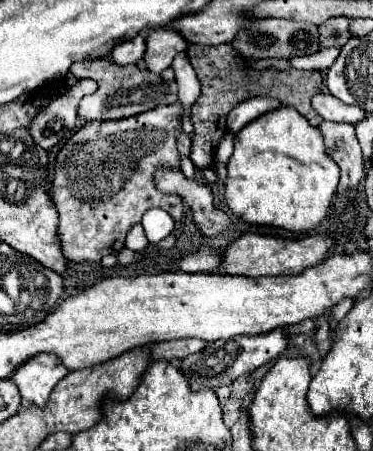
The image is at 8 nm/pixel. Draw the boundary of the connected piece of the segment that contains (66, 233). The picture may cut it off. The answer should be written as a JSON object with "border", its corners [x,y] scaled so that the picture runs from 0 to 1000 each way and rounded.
{"border":[[[480,224],[458,228],[458,233],[437,233],[426,242],[405,242],[394,251],[378,251],[373,259],[346,259],[346,264],[330,264],[330,268],[249,268],[244,277],[223,277],[174,322],[169,330],[158,335],[153,344],[153,375],[147,375],[147,397],[142,397],[142,419],[137,419],[137,437],[142,437],[142,450],[158,468],[158,530],[164,530],[164,543],[169,543],[169,565],[185,574],[185,579],[271,579],[287,561],[303,557],[303,543],[308,543],[308,561],[319,561],[335,543],[335,521],[340,512],[362,499],[362,494],[378,494],[378,481],[394,463],[405,459],[426,459],[426,463],[442,463],[469,490],[480,490],[491,481],[491,446],[480,432],[442,432],[432,428],[421,415],[416,415],[416,379],[421,375],[469,375],[480,370],[480,335],[475,335],[475,299],[485,295],[485,259],[491,259],[491,233]]]}

